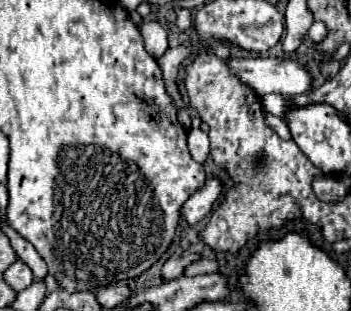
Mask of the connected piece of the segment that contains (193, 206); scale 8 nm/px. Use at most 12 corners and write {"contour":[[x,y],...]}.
{"contour":[[207,177],[181,209],[183,219],[195,225],[211,211],[221,195],[219,177]]}

